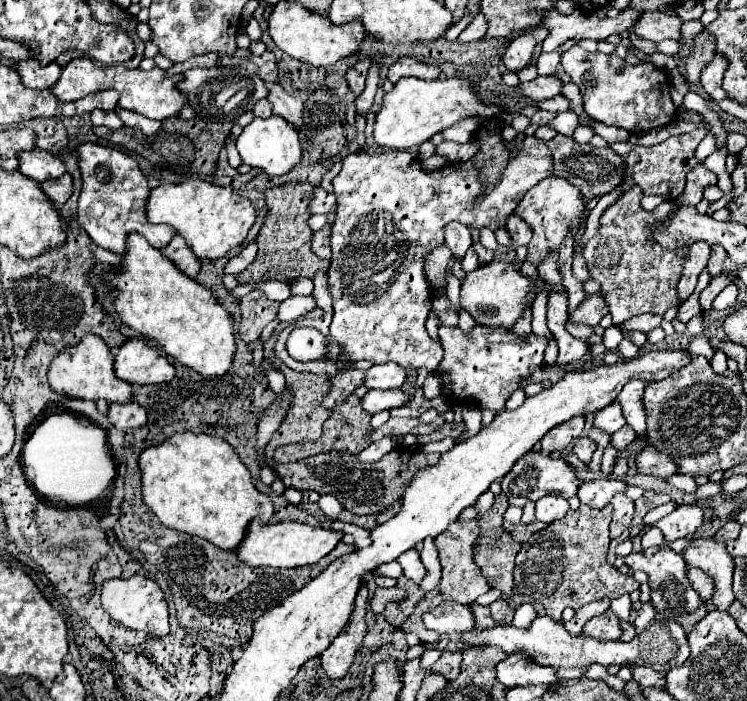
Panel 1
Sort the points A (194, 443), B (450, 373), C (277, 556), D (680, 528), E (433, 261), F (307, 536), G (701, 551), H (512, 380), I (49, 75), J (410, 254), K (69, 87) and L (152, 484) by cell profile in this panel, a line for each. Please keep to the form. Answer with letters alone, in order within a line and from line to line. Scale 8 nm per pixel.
A L
B H
C F
D
E
G
I
J
K

